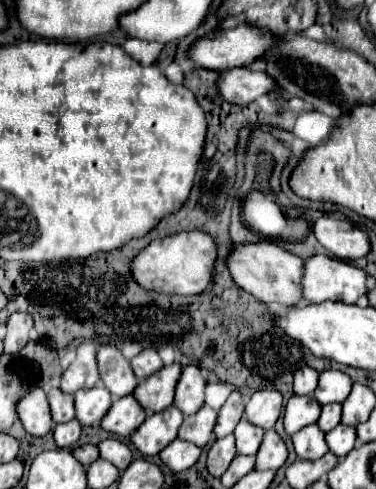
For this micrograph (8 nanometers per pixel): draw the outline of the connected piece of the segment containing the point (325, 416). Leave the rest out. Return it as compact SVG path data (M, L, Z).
M340 403L324 405L322 413L320 413L320 419L318 419L318 427L326 433L340 423L340 417L342 417L342 405Z

